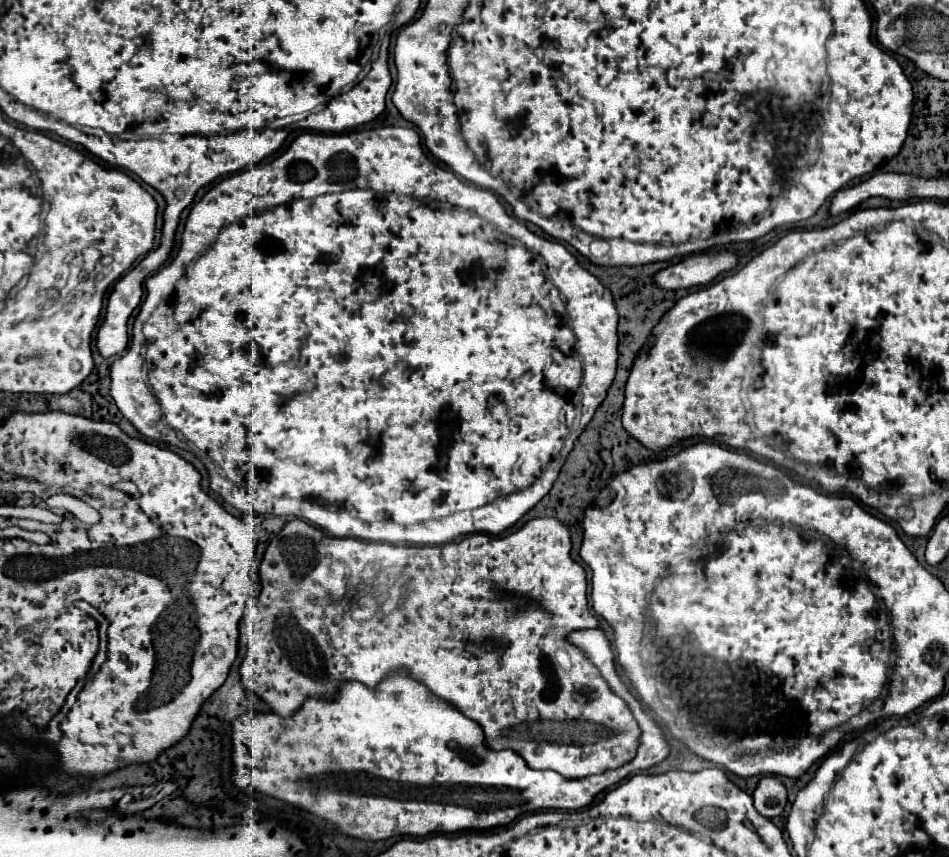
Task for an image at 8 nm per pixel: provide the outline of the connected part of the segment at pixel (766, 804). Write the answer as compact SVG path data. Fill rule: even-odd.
M762 777L752 797L754 797L756 811L764 817L780 815L788 801L786 789L778 777Z

